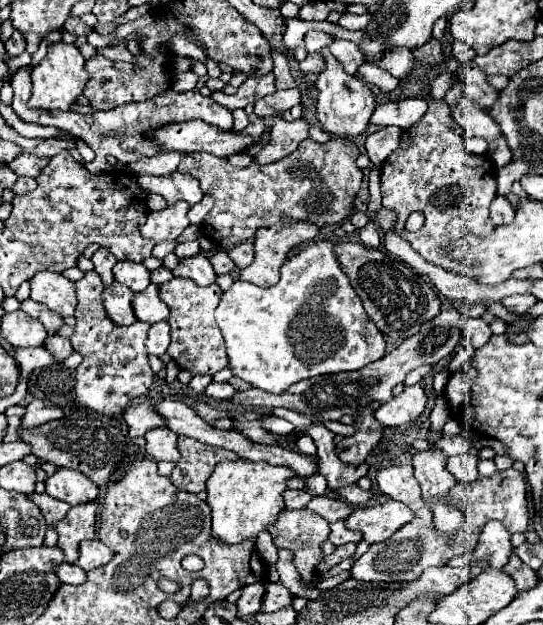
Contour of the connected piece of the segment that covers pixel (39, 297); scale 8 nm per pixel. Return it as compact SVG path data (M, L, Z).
M37 272L31 278L31 300L45 304L61 316L73 316L77 306L75 284L57 272Z

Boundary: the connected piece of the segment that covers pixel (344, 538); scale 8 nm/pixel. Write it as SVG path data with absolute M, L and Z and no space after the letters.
M333 522L331 524L331 532L329 532L329 542L333 542L335 546L341 546L341 544L347 544L347 542L355 542L359 544L361 542L361 532L353 532L349 528L345 528L343 522Z

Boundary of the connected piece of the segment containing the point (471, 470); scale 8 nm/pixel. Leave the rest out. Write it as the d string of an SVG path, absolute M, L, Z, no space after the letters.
M459 454L459 456L451 456L447 460L447 470L459 480L459 482L473 482L477 480L477 456L475 454Z

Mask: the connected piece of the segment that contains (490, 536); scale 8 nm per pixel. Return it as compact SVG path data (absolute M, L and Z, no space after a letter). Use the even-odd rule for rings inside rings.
M493 520L483 528L477 546L471 550L471 564L487 562L489 568L503 570L503 566L509 562L511 548L513 546L509 542L509 532L505 526Z

